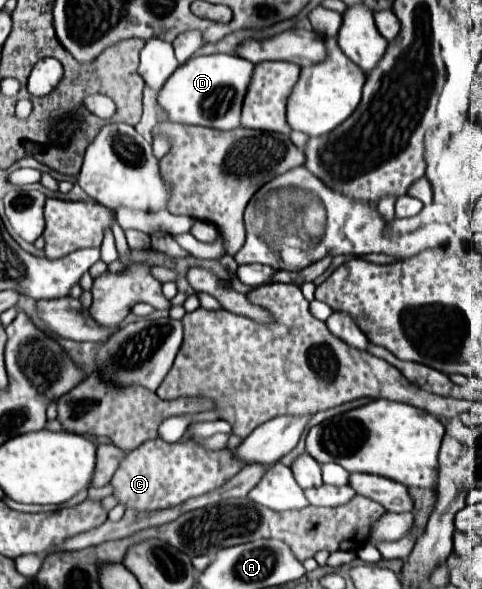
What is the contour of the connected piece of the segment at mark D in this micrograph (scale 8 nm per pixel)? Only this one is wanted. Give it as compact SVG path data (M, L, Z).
M215 53L191 57L187 63L177 67L177 71L173 71L173 75L165 81L165 87L161 87L157 101L169 121L229 131L239 127L241 105L247 93L251 73L253 63L237 55Z

